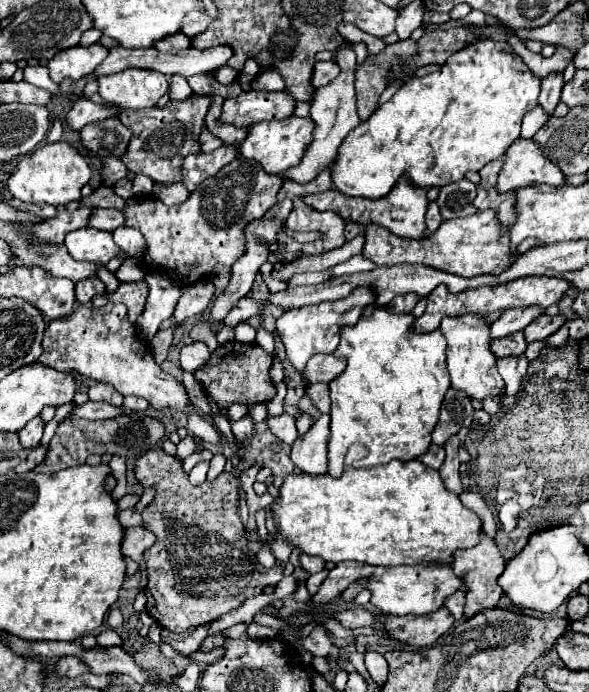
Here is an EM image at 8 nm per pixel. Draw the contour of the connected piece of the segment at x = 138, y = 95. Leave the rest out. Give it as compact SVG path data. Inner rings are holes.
M129 68L99 78L99 94L105 102L121 108L149 108L167 92L167 80L161 72Z

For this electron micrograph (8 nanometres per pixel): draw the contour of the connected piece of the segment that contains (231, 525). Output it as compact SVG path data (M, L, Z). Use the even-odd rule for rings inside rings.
M153 448L139 456L135 464L135 476L139 484L157 488L155 500L143 510L145 528L157 534L157 542L145 552L149 574L149 584L145 588L147 612L157 620L157 624L169 632L183 634L189 628L213 622L221 614L239 608L247 598L261 594L263 588L275 586L283 578L281 562L277 562L271 570L263 568L247 544L247 530L239 516L239 480L233 474L221 472L215 482L193 486L181 468L181 460L165 454L161 448Z

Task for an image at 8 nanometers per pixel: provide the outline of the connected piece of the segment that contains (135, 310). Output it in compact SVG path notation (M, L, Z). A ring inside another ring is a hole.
M139 280L139 282L123 282L111 296L111 302L121 302L129 308L129 320L135 324L137 316L143 312L145 308L145 300L147 300L147 282Z

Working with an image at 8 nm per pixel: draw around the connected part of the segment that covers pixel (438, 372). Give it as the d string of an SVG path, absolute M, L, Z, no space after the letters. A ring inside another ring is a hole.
M375 308L371 318L361 318L355 326L347 326L341 332L341 344L335 356L347 358L347 368L337 376L331 388L331 440L329 440L329 474L339 478L343 474L343 460L353 442L361 442L369 448L367 458L353 462L353 468L367 468L387 464L391 460L409 462L425 454L431 446L431 432L439 418L439 408L449 390L449 372L445 366L445 338L439 330L429 334L413 334L411 314L393 314L385 308Z

